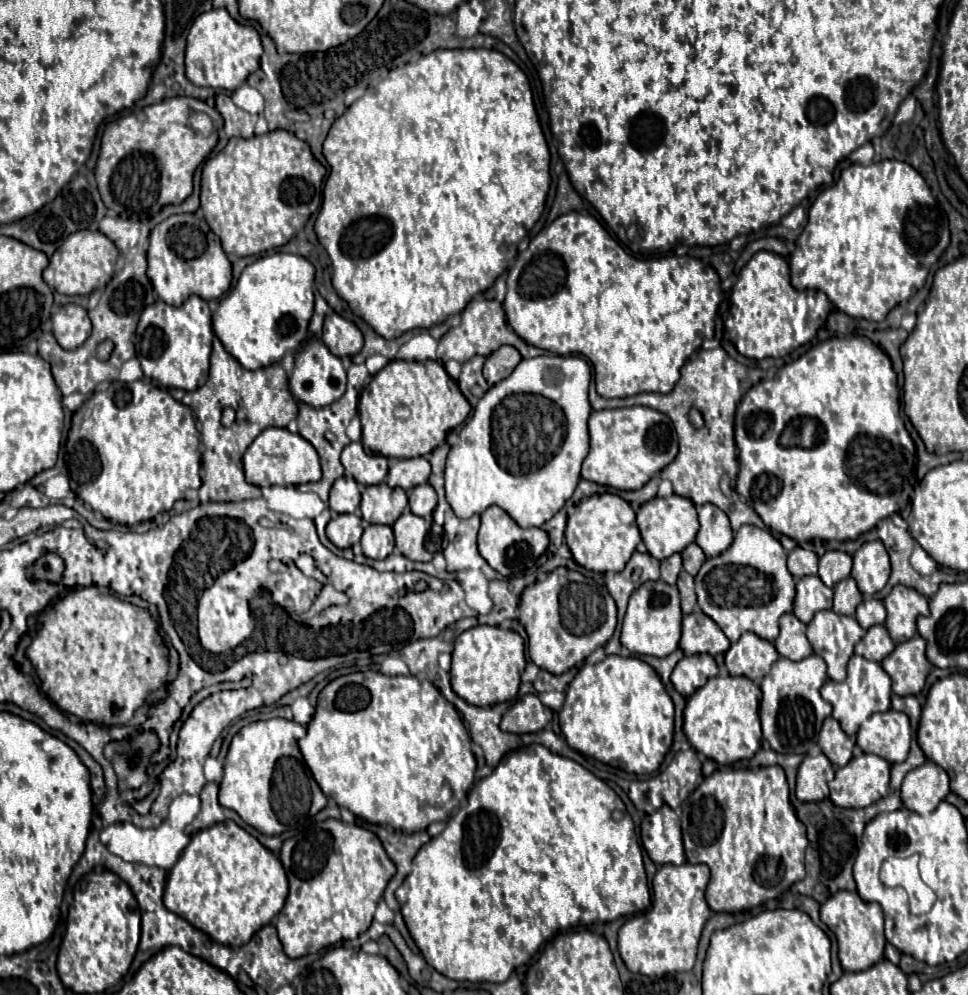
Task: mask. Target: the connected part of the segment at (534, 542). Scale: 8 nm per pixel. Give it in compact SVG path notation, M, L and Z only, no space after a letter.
M489 506L485 514L481 514L481 528L477 536L479 554L487 560L487 564L503 576L519 576L531 570L537 558L547 550L549 536L541 528L521 528L505 510L499 506Z

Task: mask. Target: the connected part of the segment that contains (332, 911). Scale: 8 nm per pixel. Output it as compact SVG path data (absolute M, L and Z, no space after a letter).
M335 818L315 822L299 836L285 840L279 860L289 878L289 896L276 918L275 928L283 944L283 950L289 958L301 958L305 954L319 952L335 943L355 940L361 932L369 928L377 902L381 900L387 882L395 874L395 864L389 860L389 856L383 850L383 844L377 840L373 832L355 824L345 824Z

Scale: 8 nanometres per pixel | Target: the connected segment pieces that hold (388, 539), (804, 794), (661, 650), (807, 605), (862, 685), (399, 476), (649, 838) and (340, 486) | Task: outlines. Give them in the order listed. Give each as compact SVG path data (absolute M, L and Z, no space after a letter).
M369 524L361 536L361 548L367 558L373 558L373 560L387 558L395 548L391 526Z
M807 754L797 772L795 796L801 802L819 802L829 796L829 782L835 770L825 754Z
M663 580L641 584L629 598L627 614L621 628L621 644L631 654L649 654L649 656L669 656L677 650L681 638L681 600L675 586L665 584Z
M805 576L797 582L797 594L793 600L793 614L801 622L811 622L815 612L829 610L833 606L833 590L827 588L819 576Z
M851 656L847 664L847 680L833 682L827 680L821 688L821 696L833 706L833 718L839 720L847 736L855 736L859 726L875 712L887 712L891 708L891 678L881 668L879 662L865 660L863 656Z
M423 456L409 458L409 460L391 460L387 484L391 488L399 486L403 490L409 490L419 484L425 484L429 478L429 472L431 472L431 464Z
M661 806L641 824L641 842L655 864L683 864L683 840L679 818L672 808Z
M341 476L329 494L329 508L337 514L351 514L361 502L359 484L351 476Z

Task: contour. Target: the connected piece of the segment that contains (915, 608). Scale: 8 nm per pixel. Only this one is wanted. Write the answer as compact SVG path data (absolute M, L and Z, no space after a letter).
M901 584L891 590L883 604L887 610L885 628L889 630L889 636L895 644L901 644L917 634L917 616L929 616L927 598L921 596L917 590Z

